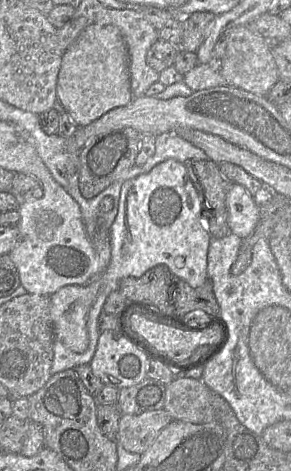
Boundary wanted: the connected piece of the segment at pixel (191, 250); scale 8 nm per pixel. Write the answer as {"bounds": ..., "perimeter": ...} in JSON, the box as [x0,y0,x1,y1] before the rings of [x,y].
{"bounds":[100,159,212,287],"perimeter":[[[166,159],[158,163],[149,172],[140,174],[132,179],[128,179],[122,184],[117,215],[111,225],[110,231],[111,258],[107,268],[100,274],[101,280],[121,281],[125,277],[141,277],[147,270],[157,265],[165,265],[170,269],[176,279],[182,279],[192,287],[200,287],[208,279],[208,249],[211,239],[212,237],[208,232],[206,224],[203,222],[202,218],[202,204],[200,195],[189,178],[185,164],[175,159]]]}

